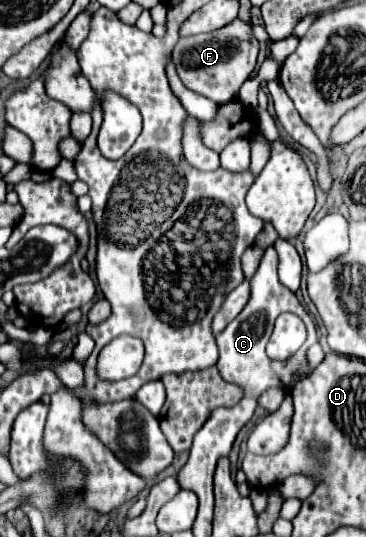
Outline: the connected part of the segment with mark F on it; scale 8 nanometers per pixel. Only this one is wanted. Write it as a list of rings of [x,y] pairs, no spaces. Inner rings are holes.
[[[235,19],[233,23],[215,33],[179,39],[173,49],[173,61],[187,89],[215,101],[217,105],[225,105],[239,95],[241,85],[247,81],[247,77],[251,77],[257,65],[257,53],[259,43],[251,35],[251,25],[243,23],[241,19]]]

